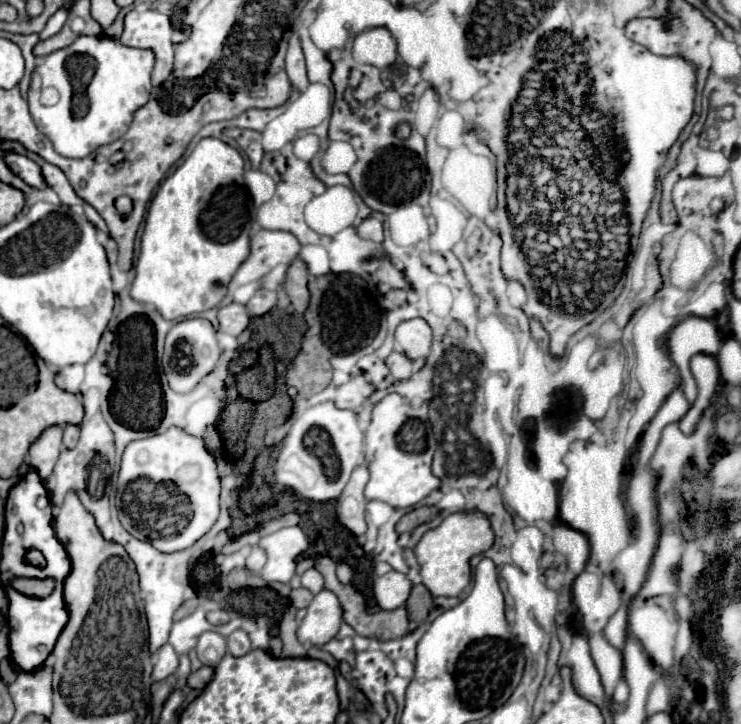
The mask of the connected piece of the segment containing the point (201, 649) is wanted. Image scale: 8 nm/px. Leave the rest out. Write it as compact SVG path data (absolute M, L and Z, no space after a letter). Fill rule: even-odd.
M205 632L199 636L195 650L205 666L217 666L227 654L227 640L217 632Z

